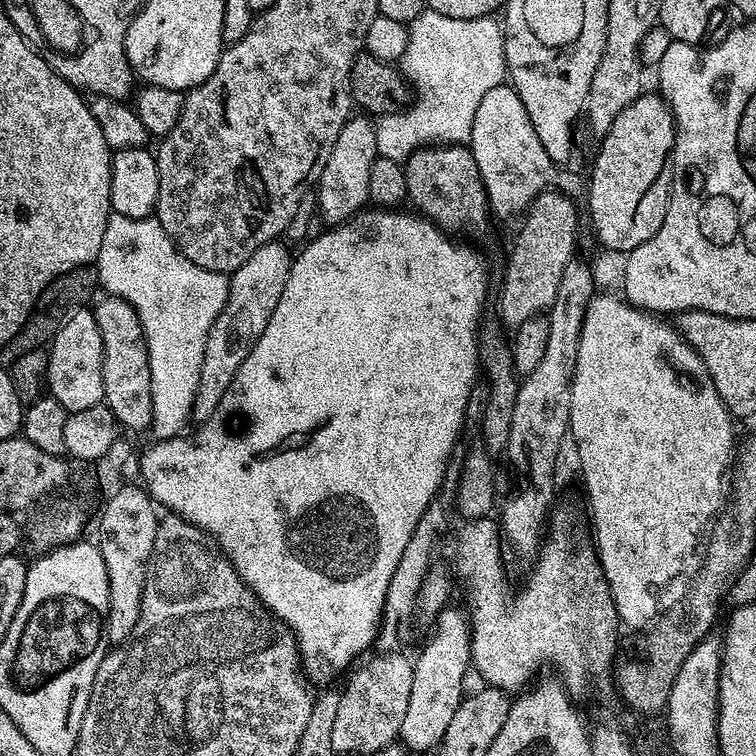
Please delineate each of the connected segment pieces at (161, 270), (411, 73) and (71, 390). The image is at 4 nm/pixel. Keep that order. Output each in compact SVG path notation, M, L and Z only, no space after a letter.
M115 214L109 216L106 222L106 234L102 234L102 250L98 254L94 267L99 276L99 287L101 289L104 287L103 291L109 296L117 296L126 302L130 302L130 306L134 306L134 310L140 319L140 325L146 338L146 346L148 347L148 357L150 358L150 398L154 398L151 435L154 434L153 437L156 440L169 440L181 435L182 428L180 428L180 424L189 423L192 415L194 390L198 390L198 378L202 374L202 358L206 350L206 338L210 334L210 326L214 326L218 314L223 310L228 301L229 277L222 272L202 270L202 266L194 266L194 262L187 260L174 246L174 242L166 234L166 230L162 230L162 226L155 218L126 218L125 216L117 216Z
M425 10L409 27L408 45L406 46L406 54L402 61L402 71L409 85L414 89L414 99L403 112L392 112L389 116L381 116L375 121L377 153L391 160L403 162L407 160L410 154L414 154L414 150L430 144L468 144L472 139L472 123L474 122L474 114L478 110L478 102L482 102L482 98L486 98L486 93L494 90L494 86L505 83L508 74L506 58L504 57L504 30L501 21L492 16L483 16L477 20L446 18L446 14L438 14L431 10Z
M77 307L68 316L50 341L48 348L47 391L66 411L77 412L101 403L104 399L102 386L102 334L98 330L95 311L91 307Z

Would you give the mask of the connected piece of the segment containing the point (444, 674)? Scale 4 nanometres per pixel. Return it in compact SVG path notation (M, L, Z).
M463 607L443 608L437 614L432 630L432 637L425 642L424 649L414 656L414 686L410 686L410 703L406 705L398 737L399 743L412 754L431 753L442 742L454 718L454 710L458 710L466 695L464 675L470 672L472 662L472 625Z

